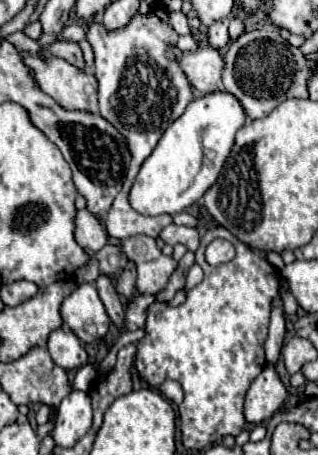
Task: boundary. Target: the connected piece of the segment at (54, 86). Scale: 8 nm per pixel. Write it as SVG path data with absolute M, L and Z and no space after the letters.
M25 56L23 62L35 70L35 78L39 88L51 96L65 110L83 110L97 114L97 84L95 76L87 72L79 72L79 68L49 56L47 60L39 60L35 56Z

